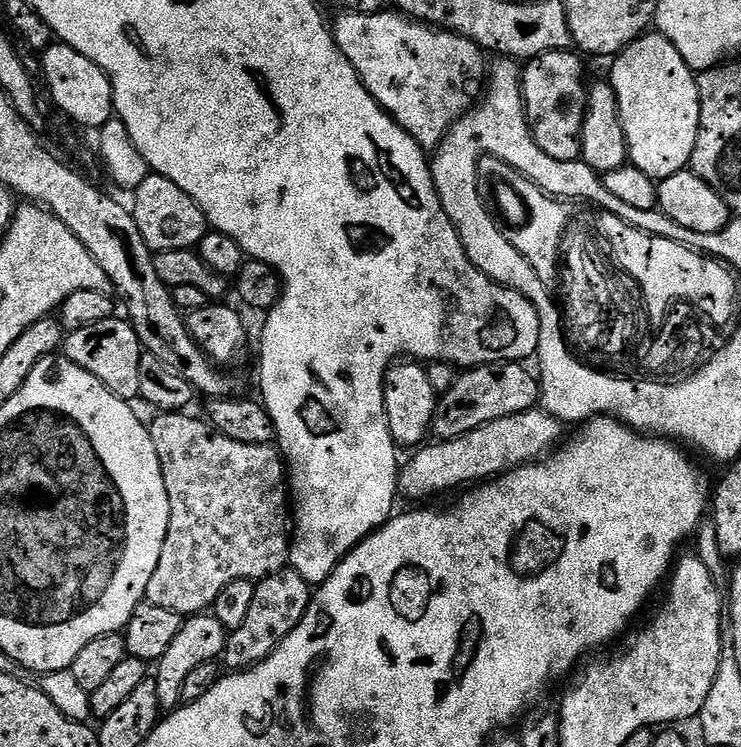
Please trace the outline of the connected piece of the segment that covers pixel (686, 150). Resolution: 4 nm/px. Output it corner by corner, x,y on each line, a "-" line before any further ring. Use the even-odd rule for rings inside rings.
656,30
637,38
611,64
610,83
616,92
630,163
657,182
685,171
692,163
694,142
698,142
700,129
697,73

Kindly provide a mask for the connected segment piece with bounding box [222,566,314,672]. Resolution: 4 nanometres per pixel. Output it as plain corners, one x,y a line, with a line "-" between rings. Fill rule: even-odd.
291,566
279,568
269,576
263,576
255,581
255,585
250,610
247,611
242,626
229,631
224,647
223,667
233,672
243,672
245,668
253,668
255,664
266,659
288,637
290,630
294,630
298,622
302,622
302,614
306,614
314,591
313,585
308,584
306,578
302,578
302,574
298,574

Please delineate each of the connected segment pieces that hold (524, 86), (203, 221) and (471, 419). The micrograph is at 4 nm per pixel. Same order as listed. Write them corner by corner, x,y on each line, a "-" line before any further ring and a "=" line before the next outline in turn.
565,50
536,56
522,68
520,89
534,142
538,142
538,146
546,150
550,158
562,162
580,159
580,131
583,130
586,111
583,62
575,51
=
149,174
146,182
136,188
131,200
130,211
138,226
138,234
142,234
146,246
153,253
195,249
210,230
208,220
202,210
198,210
198,202
194,202
186,190
178,190
178,186
165,176
=
520,362
503,364
479,364
477,368
461,371
454,386
448,392
439,393
432,418
430,432
436,440
458,438
494,418
510,418
510,414
522,414
540,403
540,382
527,372

